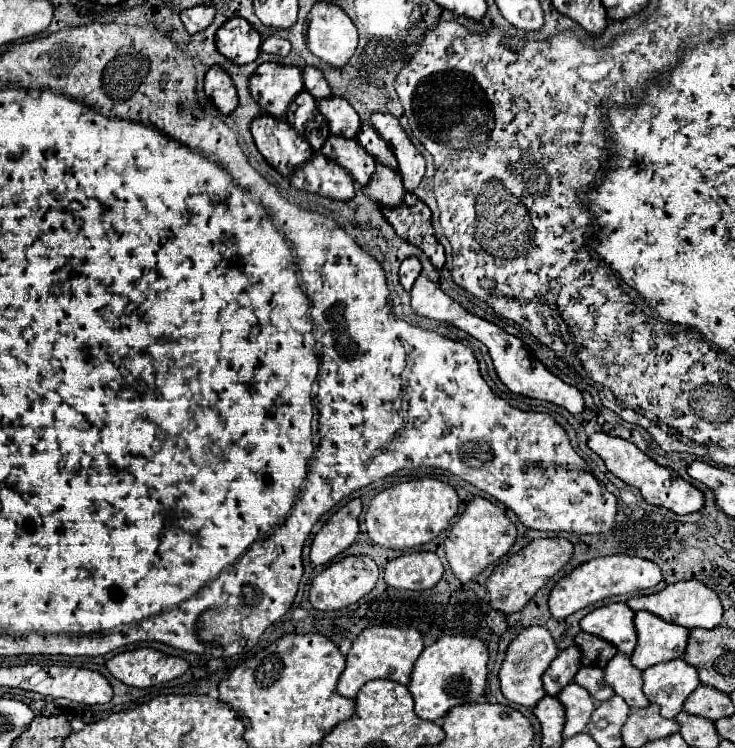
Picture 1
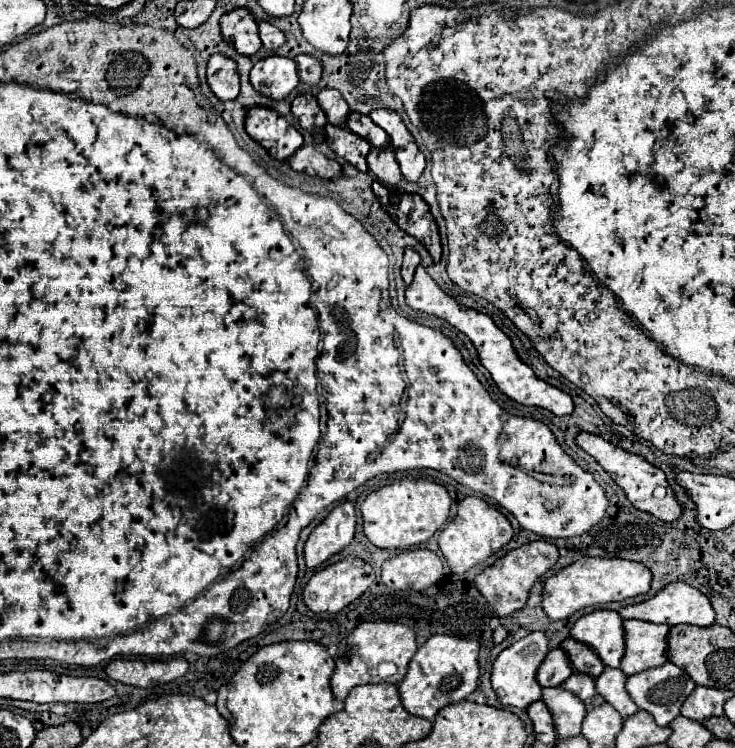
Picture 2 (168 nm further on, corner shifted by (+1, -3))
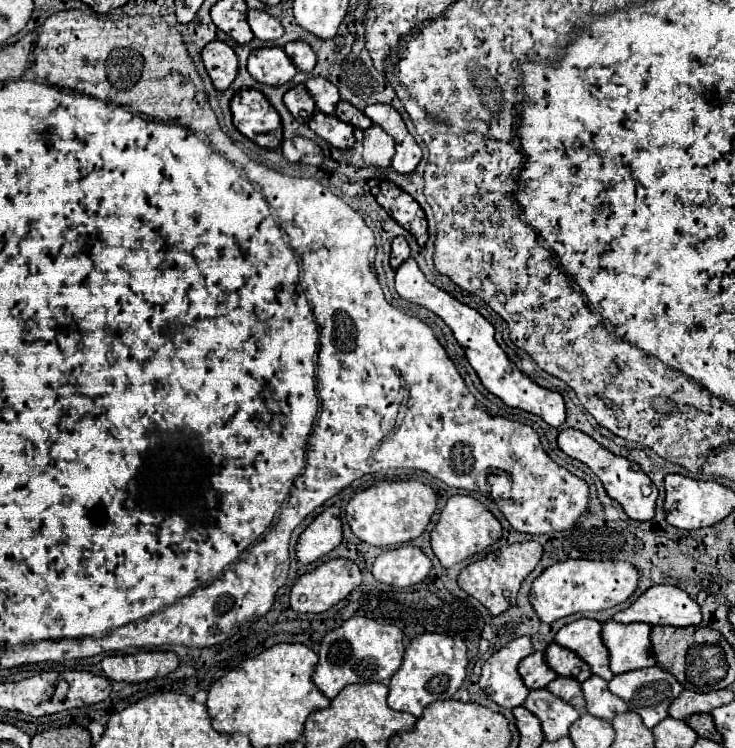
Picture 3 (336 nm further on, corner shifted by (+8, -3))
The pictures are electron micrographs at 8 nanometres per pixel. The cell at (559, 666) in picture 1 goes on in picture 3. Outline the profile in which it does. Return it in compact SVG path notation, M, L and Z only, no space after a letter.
M530 653L528 657L524 657L518 665L518 673L522 675L522 681L528 689L544 689L550 681L558 677L546 665L542 653Z

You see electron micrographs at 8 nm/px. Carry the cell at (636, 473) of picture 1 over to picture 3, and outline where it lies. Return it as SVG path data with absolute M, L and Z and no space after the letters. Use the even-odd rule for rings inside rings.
M562 429L560 435L558 435L558 447L568 455L568 457L574 457L578 461L582 461L584 465L588 465L596 477L602 481L606 493L618 501L624 509L624 513L630 517L630 519L636 519L636 521L650 521L654 517L654 501L658 497L658 491L654 489L652 481L648 479L648 475L640 469L638 463L630 463L628 459L624 457L616 457L612 455L610 451L606 451L602 445L598 445L592 437L588 437L586 433L582 431L576 431L576 429ZM642 485L650 485L652 487L652 493L645 497L642 495Z

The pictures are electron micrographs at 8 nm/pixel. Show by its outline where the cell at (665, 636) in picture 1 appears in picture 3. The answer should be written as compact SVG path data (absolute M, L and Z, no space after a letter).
M602 623L602 643L608 649L610 669L614 675L656 665L650 645L650 629L652 627L646 623Z

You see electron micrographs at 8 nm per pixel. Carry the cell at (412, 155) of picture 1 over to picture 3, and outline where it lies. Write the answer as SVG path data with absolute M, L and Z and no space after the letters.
M408 141L408 147L396 145L396 153L392 159L392 169L398 173L412 173L422 157L422 149L416 141Z

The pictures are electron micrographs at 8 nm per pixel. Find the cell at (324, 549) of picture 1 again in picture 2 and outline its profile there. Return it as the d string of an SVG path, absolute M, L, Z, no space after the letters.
M351 501L335 507L319 523L305 543L307 567L315 569L331 555L345 549L355 537L355 507Z

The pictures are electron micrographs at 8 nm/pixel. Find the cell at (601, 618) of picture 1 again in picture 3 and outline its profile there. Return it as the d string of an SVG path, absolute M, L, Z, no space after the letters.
M578 619L574 623L568 623L562 627L554 641L570 651L574 651L584 663L588 663L590 671L606 681L610 681L614 675L608 667L608 651L604 651L604 643L600 639L602 623L594 619Z

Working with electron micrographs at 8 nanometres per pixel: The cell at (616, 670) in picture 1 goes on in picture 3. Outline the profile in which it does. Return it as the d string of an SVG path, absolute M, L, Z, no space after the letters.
M592 675L582 683L582 693L586 701L586 711L600 719L614 719L618 713L626 713L628 705L608 691L608 681L600 679L598 675Z

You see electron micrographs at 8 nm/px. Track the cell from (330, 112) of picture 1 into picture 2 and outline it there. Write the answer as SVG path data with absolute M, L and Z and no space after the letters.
M321 89L317 93L317 101L321 105L321 109L327 115L327 121L331 125L337 127L347 127L347 115L349 115L349 105L347 101L341 97L339 91L335 89Z

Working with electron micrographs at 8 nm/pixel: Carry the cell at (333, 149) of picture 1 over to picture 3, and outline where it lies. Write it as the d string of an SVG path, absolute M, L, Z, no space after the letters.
M316 111L312 115L312 119L308 121L308 127L338 149L354 147L354 127L336 119L334 115L324 115L324 113Z

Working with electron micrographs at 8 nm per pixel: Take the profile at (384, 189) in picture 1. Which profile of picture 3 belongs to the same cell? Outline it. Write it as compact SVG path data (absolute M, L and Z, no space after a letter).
M372 125L370 129L364 131L364 141L362 141L362 157L366 163L372 163L376 167L390 167L390 159L394 155L394 139L384 133L382 127Z

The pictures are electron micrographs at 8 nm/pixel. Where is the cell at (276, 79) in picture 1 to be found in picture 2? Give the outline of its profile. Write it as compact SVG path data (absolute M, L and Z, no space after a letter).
M265 57L251 69L251 85L273 101L283 101L299 85L297 63L287 57Z

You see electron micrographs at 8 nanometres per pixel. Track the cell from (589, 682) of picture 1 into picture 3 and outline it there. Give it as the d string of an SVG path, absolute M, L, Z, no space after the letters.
M556 677L552 683L548 683L546 689L550 693L554 693L556 697L560 697L562 701L576 707L578 711L584 711L584 697L582 697L580 683L576 679L572 679L572 677Z

